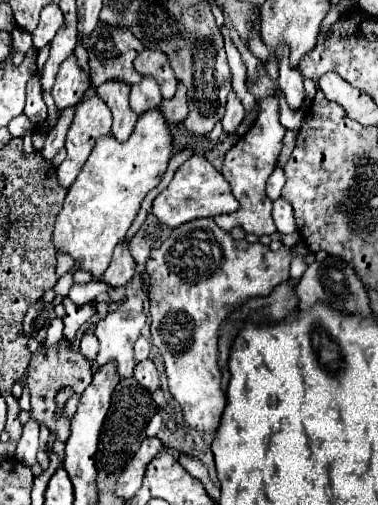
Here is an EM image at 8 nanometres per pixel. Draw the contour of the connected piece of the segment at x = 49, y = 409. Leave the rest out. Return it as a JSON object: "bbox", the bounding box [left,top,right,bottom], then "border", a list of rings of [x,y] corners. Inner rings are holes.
{"bbox":[24,342,92,442],"border":[[[64,342],[62,346],[58,346],[58,344],[54,344],[54,346],[42,344],[40,350],[32,356],[30,374],[24,380],[24,386],[30,388],[30,398],[32,398],[30,416],[36,418],[40,424],[46,424],[50,430],[56,430],[56,438],[66,442],[66,438],[70,434],[70,422],[64,418],[64,414],[60,414],[60,420],[54,418],[54,412],[56,412],[54,396],[64,386],[72,386],[76,392],[84,392],[90,382],[92,382],[92,366],[80,354],[80,350],[72,350],[70,342]],[[72,380],[80,380],[80,386],[78,386],[78,382],[72,382]]]}

